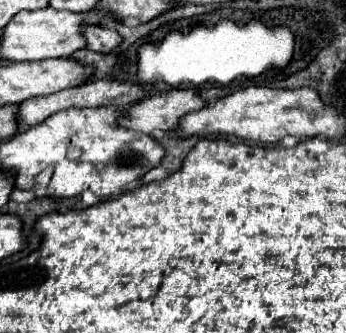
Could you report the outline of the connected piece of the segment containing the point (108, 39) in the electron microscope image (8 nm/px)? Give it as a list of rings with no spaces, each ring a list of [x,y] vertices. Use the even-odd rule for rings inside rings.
[[[84,23],[82,35],[86,37],[86,49],[92,49],[98,53],[110,53],[120,43],[120,35],[110,25]]]

